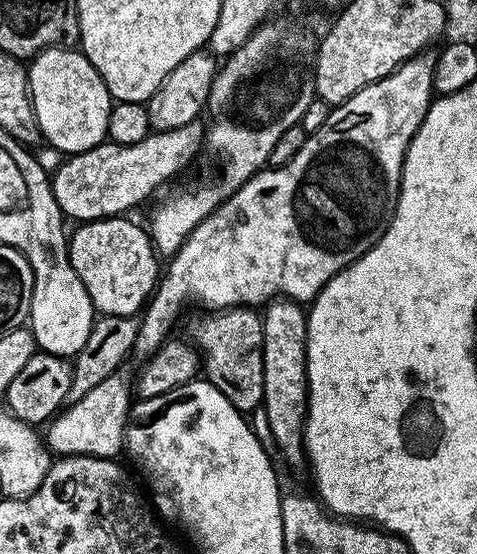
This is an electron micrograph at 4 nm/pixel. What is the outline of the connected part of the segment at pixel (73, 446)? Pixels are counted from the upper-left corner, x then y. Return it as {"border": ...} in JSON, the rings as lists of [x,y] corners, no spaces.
{"border":[[[116,374],[105,378],[101,386],[93,386],[85,398],[76,404],[67,404],[46,425],[45,444],[52,453],[65,456],[106,456],[118,457],[125,448],[125,433],[127,417],[133,403],[133,388],[122,380],[122,375]]]}

